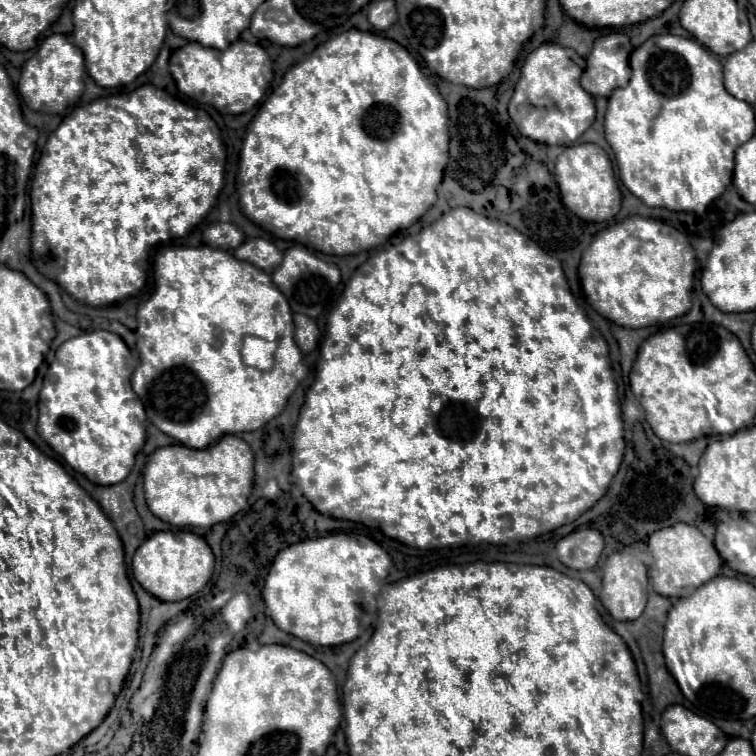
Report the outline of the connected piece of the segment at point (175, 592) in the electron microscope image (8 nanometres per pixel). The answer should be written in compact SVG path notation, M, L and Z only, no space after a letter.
M157 531L145 539L133 557L135 579L161 601L181 601L199 593L213 575L215 557L207 541L191 531Z

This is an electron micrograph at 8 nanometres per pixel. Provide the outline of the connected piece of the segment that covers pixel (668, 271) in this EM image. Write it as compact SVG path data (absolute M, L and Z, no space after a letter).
M627 217L625 221L613 223L611 227L595 235L593 243L583 251L579 277L587 303L591 303L591 307L599 315L621 327L639 329L681 317L691 309L691 289L695 269L697 269L695 251L683 233L657 219Z

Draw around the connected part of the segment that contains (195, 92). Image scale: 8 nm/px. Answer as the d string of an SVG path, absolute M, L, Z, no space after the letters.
M241 39L231 43L231 47L225 51L207 49L199 43L187 43L185 47L173 51L169 65L181 93L199 103L213 105L217 111L229 115L245 113L259 103L273 79L272 61L267 51L261 45Z

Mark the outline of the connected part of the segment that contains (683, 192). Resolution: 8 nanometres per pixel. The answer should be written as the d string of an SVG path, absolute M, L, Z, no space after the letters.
M653 35L641 47L637 47L631 53L631 71L633 73L631 73L631 81L627 83L627 87L615 89L609 97L607 115L605 115L605 137L607 137L607 143L613 149L619 177L623 181L623 185L649 207L665 207L665 209L671 209L671 211L689 211L698 217L702 216L709 209L707 207L712 205L733 179L735 149L755 135L753 107L749 103L739 101L739 99L735 99L727 93L727 89L723 87L723 65L715 57L717 55L713 55L707 47L699 45L695 39L685 39L685 37L677 37L677 35Z

